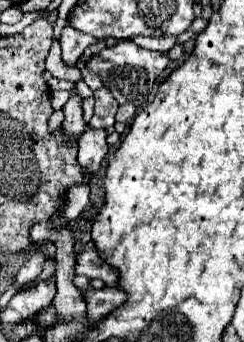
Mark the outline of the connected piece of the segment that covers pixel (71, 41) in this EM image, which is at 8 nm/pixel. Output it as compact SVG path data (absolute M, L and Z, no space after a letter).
M67 18L67 24L63 26L61 30L61 50L63 50L63 60L67 66L73 66L77 64L79 56L83 54L83 50L91 44L95 44L97 40L91 38L89 34L79 34L79 30L73 30L69 18Z

